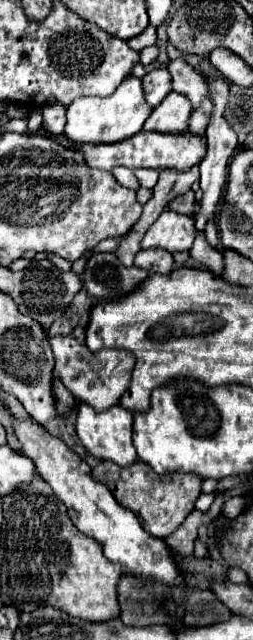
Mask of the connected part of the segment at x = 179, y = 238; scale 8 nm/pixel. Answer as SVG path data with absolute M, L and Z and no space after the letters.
M164 212L154 222L154 226L148 228L148 232L142 238L142 248L164 248L172 254L176 252L188 252L192 248L192 242L196 238L194 218L182 216L178 212Z

